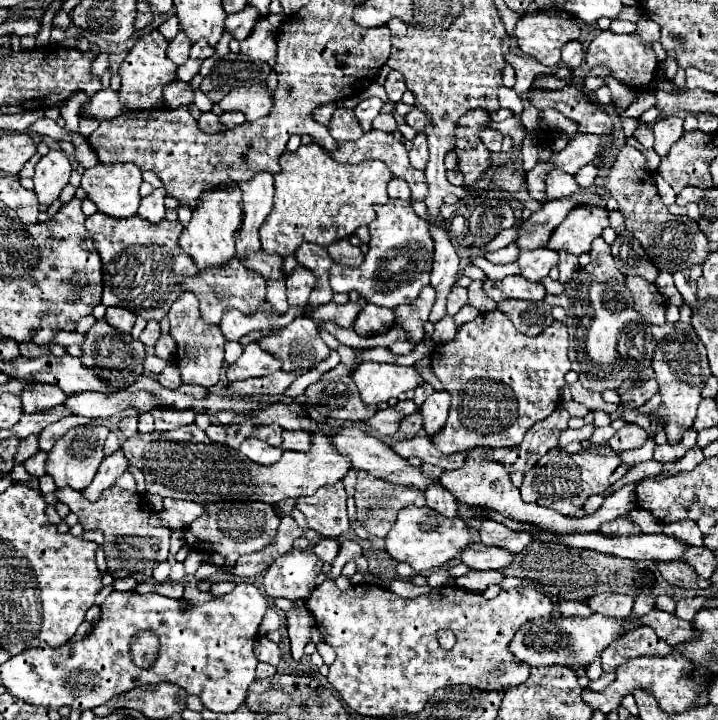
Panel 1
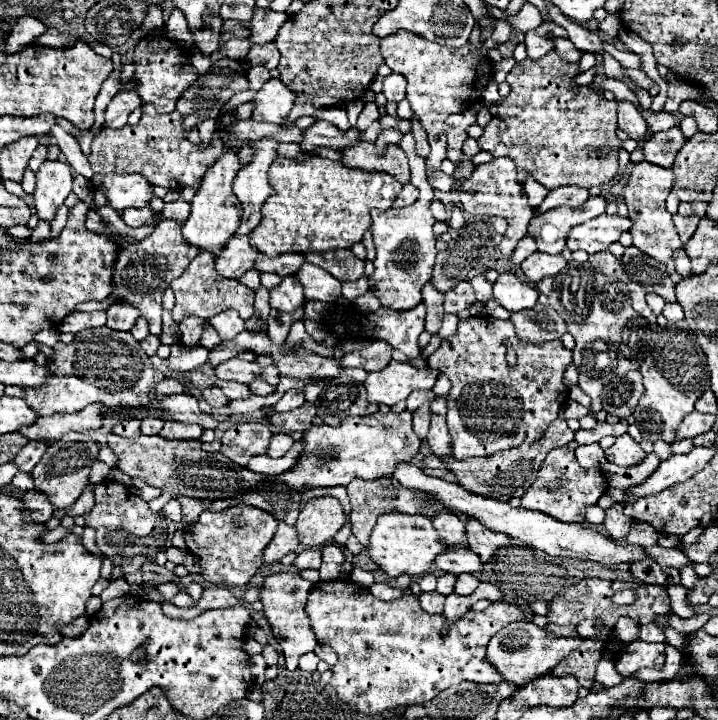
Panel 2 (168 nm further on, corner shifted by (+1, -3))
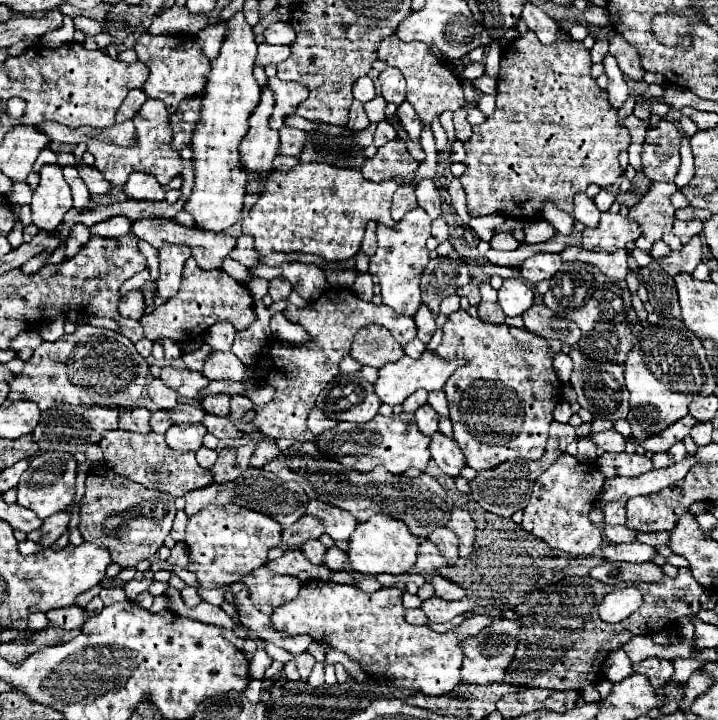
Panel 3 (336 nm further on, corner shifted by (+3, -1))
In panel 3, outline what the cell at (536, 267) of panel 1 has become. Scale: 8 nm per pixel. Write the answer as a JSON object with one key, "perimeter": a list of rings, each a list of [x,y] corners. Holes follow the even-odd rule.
{"perimeter":[[[535,254],[533,258],[527,258],[523,262],[521,278],[531,284],[537,284],[541,280],[551,280],[561,268],[561,264],[563,262],[559,254]]]}

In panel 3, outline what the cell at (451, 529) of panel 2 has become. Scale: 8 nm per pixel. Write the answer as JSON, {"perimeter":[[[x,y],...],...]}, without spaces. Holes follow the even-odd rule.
{"perimeter":[[[437,528],[429,540],[439,548],[441,556],[445,558],[447,566],[455,566],[457,560],[459,560],[459,554],[457,554],[457,536],[449,530],[449,528]]]}

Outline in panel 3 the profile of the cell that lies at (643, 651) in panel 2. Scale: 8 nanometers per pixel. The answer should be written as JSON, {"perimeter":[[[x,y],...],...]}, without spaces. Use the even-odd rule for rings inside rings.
{"perimeter":[[[647,658],[635,666],[635,672],[647,676],[653,688],[663,688],[665,682],[669,682],[669,678],[673,674],[673,664],[669,660],[661,660],[661,658]]]}

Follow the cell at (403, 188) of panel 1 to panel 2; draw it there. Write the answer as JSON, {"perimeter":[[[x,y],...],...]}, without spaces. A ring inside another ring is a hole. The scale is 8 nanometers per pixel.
{"perimeter":[[[405,184],[401,194],[395,198],[393,202],[393,208],[405,208],[405,206],[411,206],[419,196],[419,190],[413,186],[413,184]]]}

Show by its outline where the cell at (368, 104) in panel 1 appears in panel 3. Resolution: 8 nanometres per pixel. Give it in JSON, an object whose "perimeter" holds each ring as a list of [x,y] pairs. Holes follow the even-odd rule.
{"perimeter":[[[375,96],[371,102],[365,104],[365,112],[371,122],[381,122],[385,118],[385,106],[387,102],[381,96]]]}

